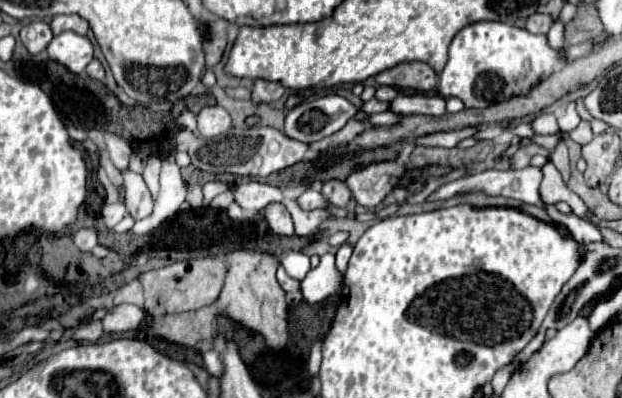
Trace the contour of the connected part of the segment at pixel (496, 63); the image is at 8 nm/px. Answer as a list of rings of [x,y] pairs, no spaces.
[[[476,22],[454,36],[446,68],[439,76],[438,92],[460,98],[466,108],[486,108],[512,96],[526,96],[554,68],[568,62],[562,52],[564,48],[556,50],[548,44],[546,34],[532,34],[504,22]]]

